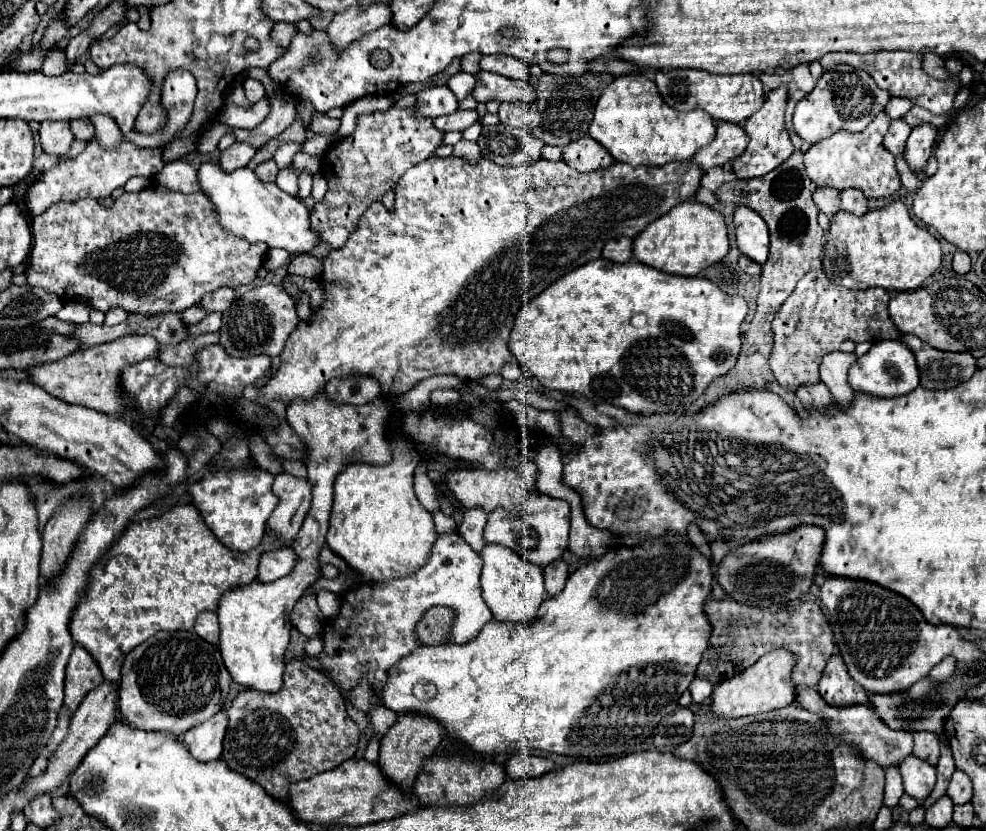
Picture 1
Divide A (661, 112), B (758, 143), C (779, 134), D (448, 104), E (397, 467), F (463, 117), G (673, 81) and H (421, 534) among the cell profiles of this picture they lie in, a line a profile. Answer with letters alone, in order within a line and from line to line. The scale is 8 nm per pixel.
A
B C
D
E H
F
G

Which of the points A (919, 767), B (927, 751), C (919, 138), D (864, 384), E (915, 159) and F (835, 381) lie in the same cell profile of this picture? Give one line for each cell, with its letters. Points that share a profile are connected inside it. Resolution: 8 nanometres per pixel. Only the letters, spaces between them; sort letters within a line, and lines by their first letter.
A
B
C E
D
F

